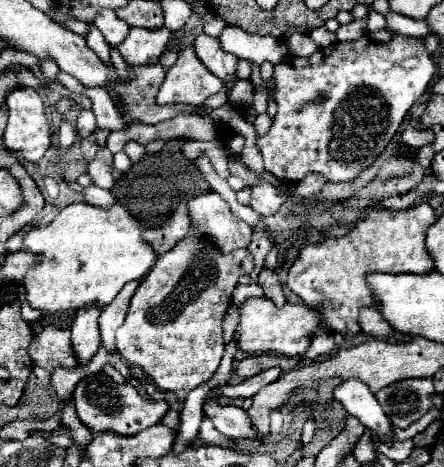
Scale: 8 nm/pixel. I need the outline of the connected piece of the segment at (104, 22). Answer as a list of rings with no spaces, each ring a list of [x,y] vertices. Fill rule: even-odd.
[[[100,10],[100,14],[96,14],[94,18],[94,24],[104,34],[110,46],[118,46],[120,42],[124,42],[130,30],[130,26],[124,20],[120,20],[112,10]]]

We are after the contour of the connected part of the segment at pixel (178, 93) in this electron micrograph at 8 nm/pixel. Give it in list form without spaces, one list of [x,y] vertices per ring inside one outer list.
[[[192,46],[178,52],[178,60],[168,68],[164,84],[158,90],[156,102],[160,104],[190,104],[202,106],[204,100],[222,88],[222,80],[216,78],[194,54]]]

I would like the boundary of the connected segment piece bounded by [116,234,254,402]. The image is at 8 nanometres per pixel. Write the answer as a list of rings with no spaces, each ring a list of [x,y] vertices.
[[[188,234],[180,244],[156,260],[154,268],[136,290],[126,322],[116,330],[118,352],[134,366],[140,366],[144,374],[148,374],[148,378],[154,382],[154,386],[164,392],[174,392],[178,394],[176,398],[180,402],[186,402],[186,394],[206,384],[220,366],[224,354],[222,318],[232,302],[232,292],[238,284],[238,278],[242,274],[250,274],[252,268],[254,262],[248,250],[222,254],[212,244]]]

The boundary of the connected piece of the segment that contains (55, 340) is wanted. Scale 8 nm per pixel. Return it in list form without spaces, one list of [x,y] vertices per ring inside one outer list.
[[[46,326],[44,332],[36,334],[34,340],[28,346],[28,354],[32,362],[50,374],[54,372],[56,366],[64,368],[74,368],[78,366],[78,358],[72,352],[70,344],[70,330]]]

